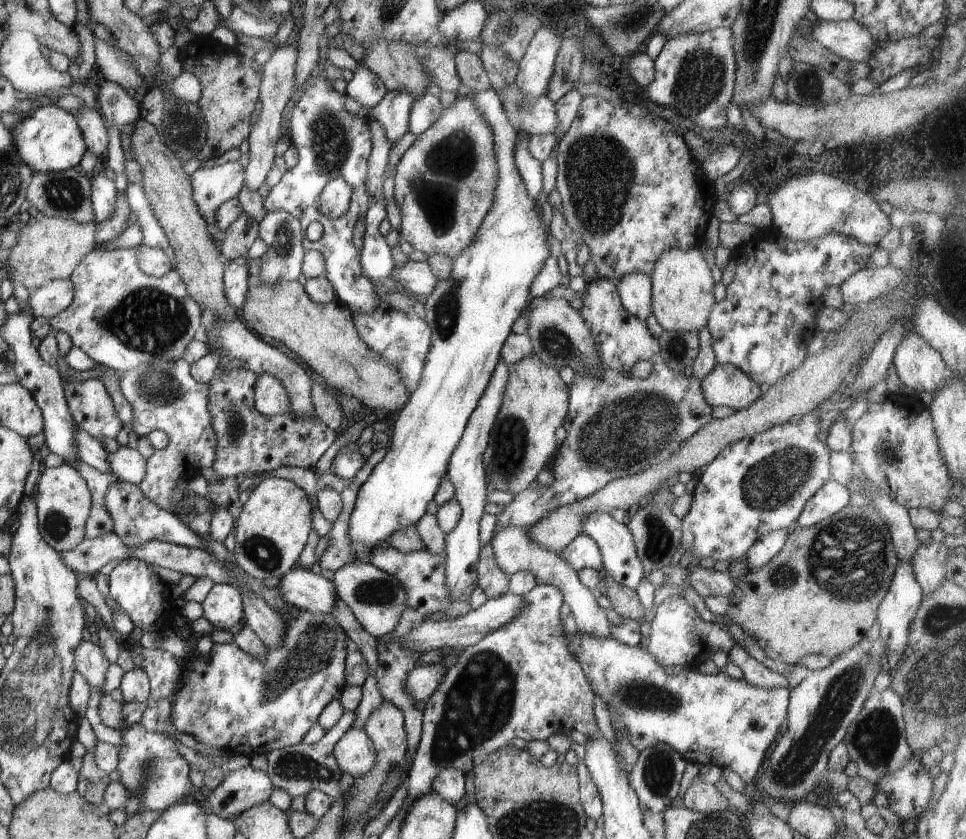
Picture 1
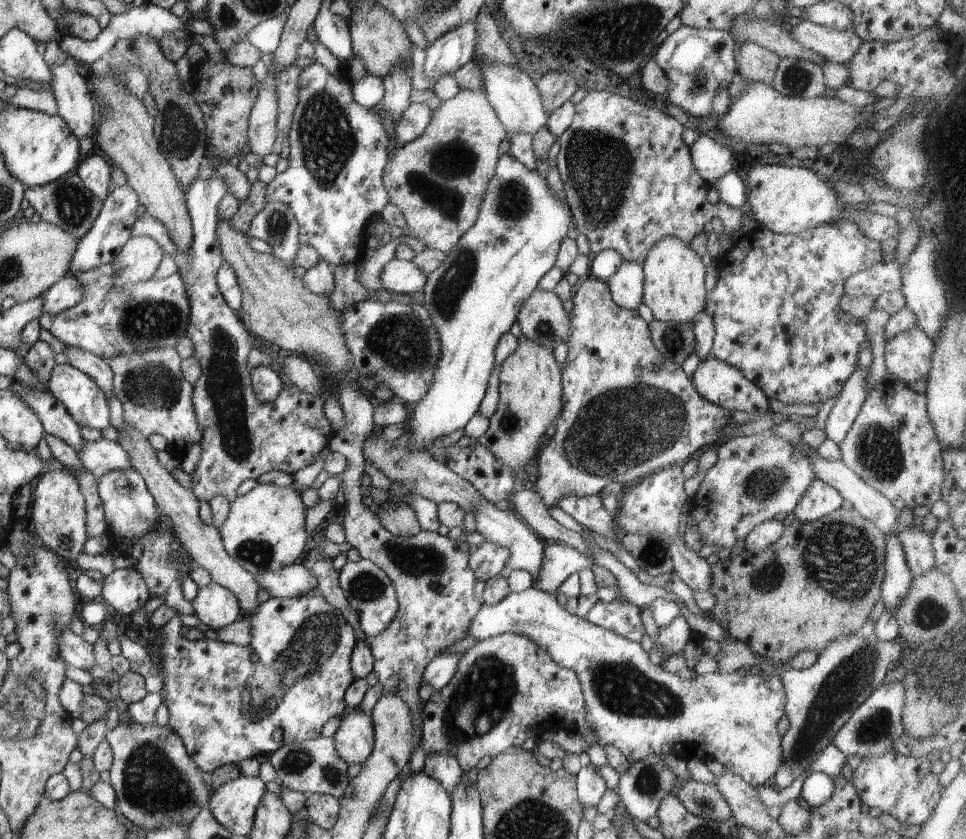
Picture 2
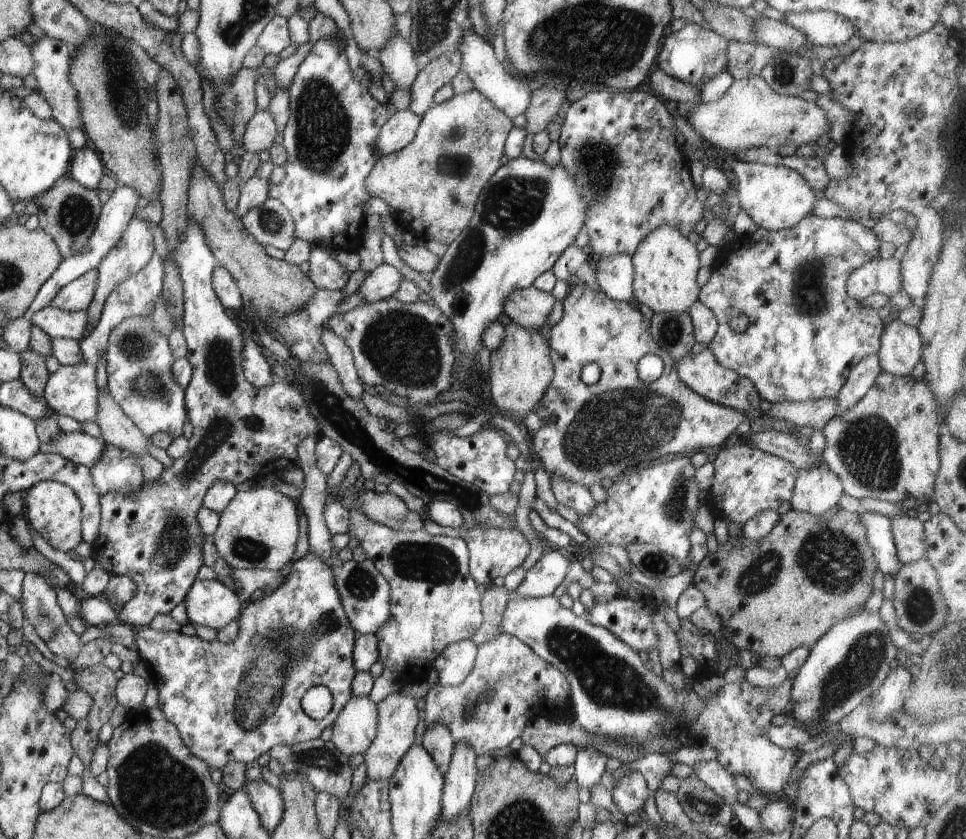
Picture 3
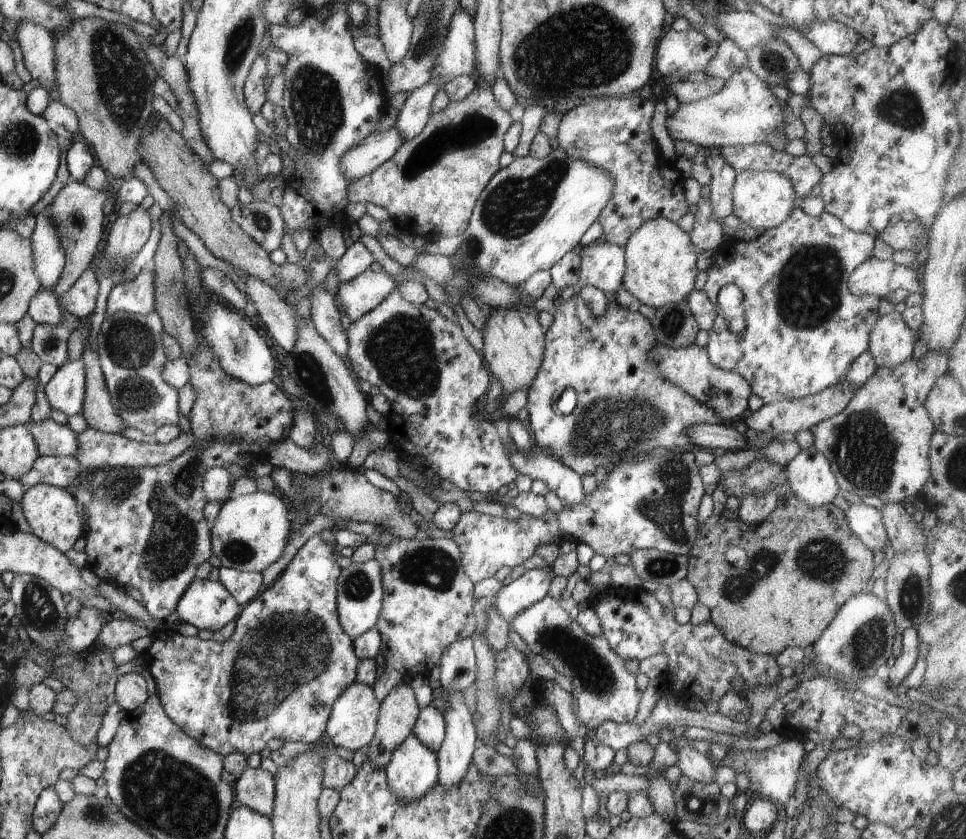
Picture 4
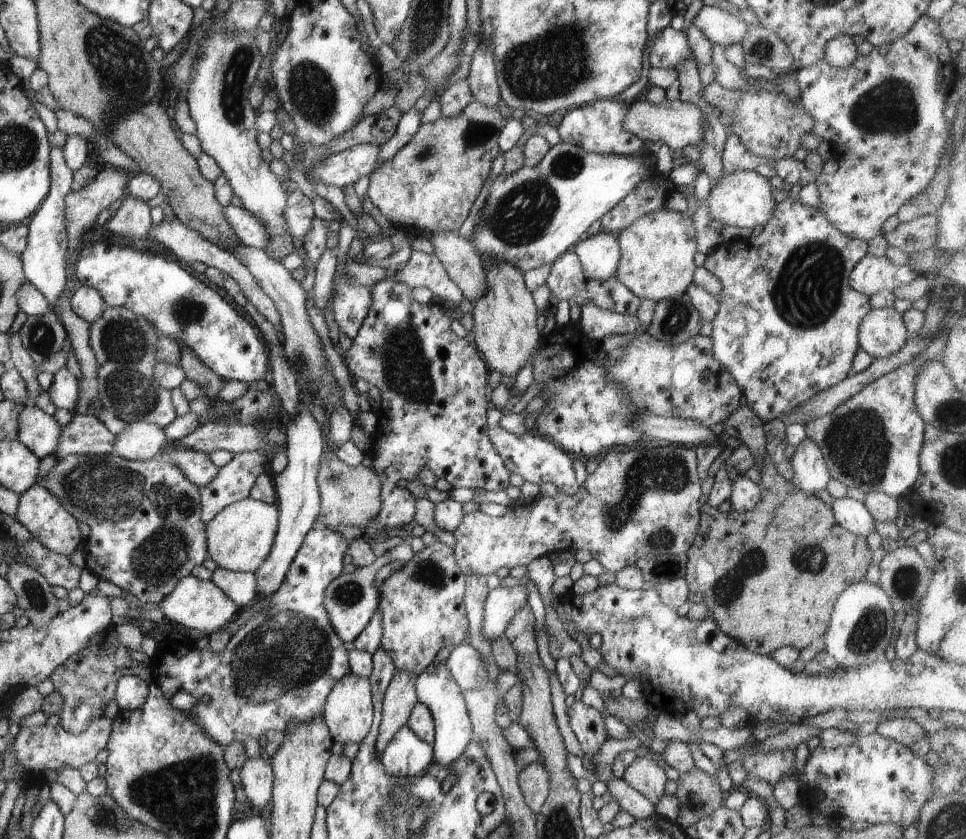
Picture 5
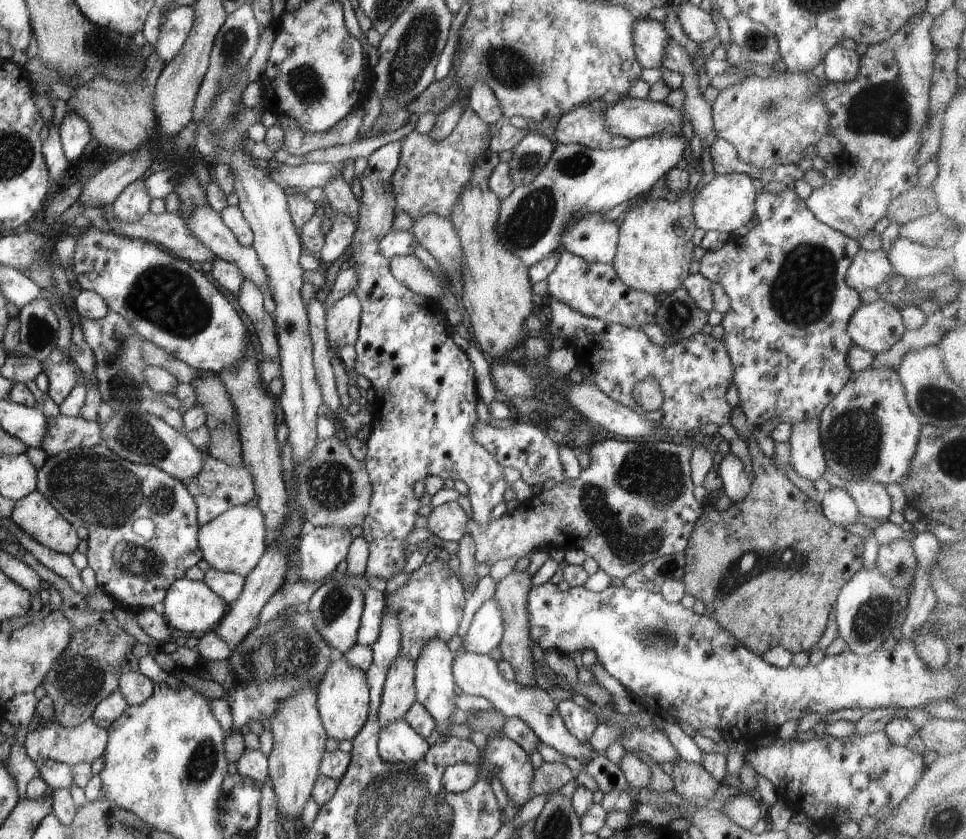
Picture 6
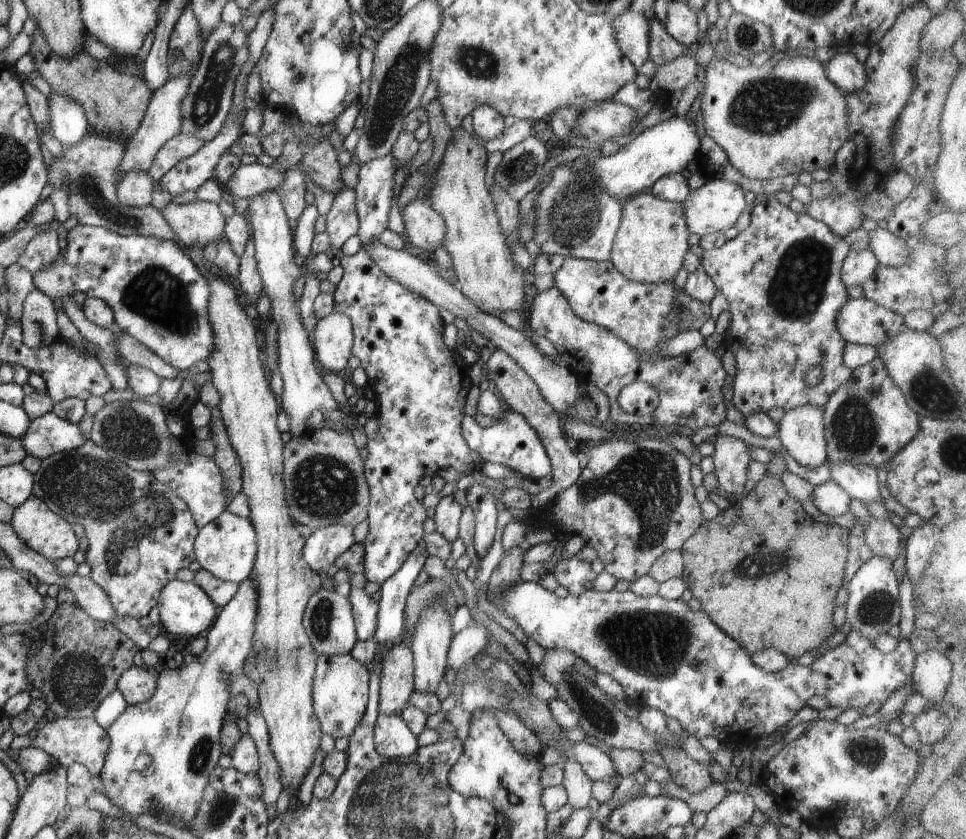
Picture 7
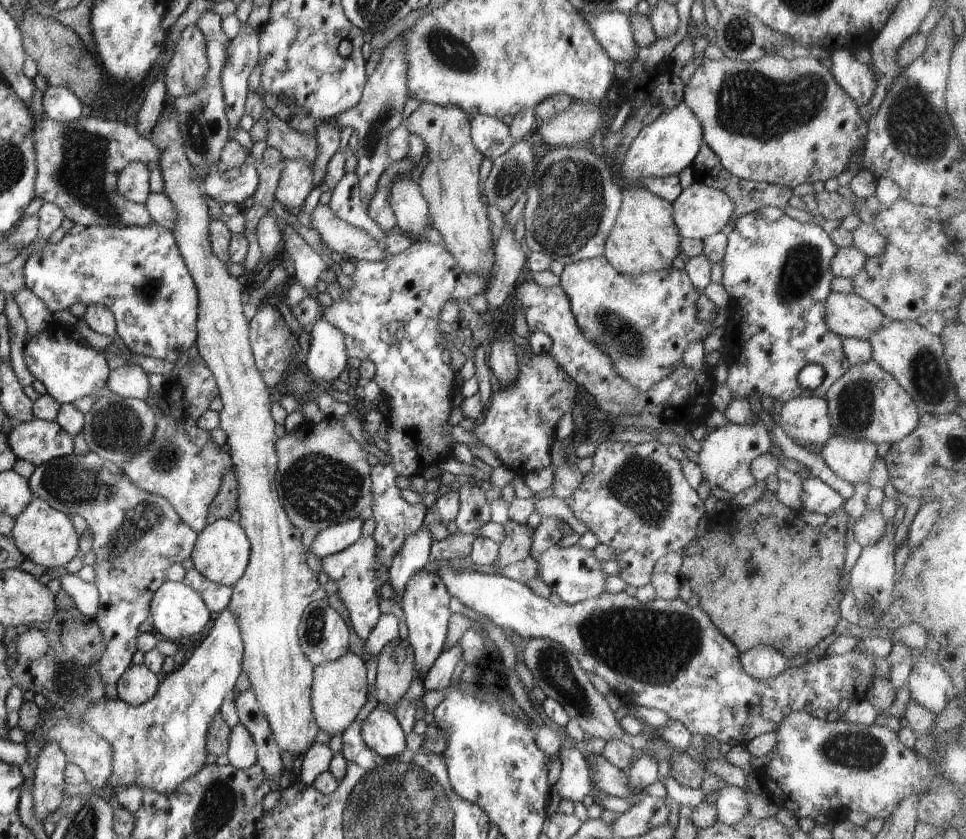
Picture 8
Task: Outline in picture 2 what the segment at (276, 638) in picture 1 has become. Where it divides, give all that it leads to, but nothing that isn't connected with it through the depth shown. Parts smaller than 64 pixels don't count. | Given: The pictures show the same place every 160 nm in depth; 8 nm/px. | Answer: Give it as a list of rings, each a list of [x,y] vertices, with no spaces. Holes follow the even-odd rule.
[[[125,423],[124,427],[118,429],[118,444],[130,454],[132,467],[144,478],[151,496],[158,502],[158,508],[163,515],[167,516],[174,528],[174,534],[195,566],[204,568],[211,576],[211,580],[230,590],[236,596],[243,615],[252,616],[256,614],[256,608],[260,606],[258,602],[258,592],[260,586],[256,578],[247,572],[239,563],[236,563],[226,552],[218,529],[212,525],[204,525],[199,516],[200,500],[196,498],[191,489],[186,489],[179,484],[172,474],[160,464],[154,448],[150,446],[148,437],[136,431],[136,428]]]

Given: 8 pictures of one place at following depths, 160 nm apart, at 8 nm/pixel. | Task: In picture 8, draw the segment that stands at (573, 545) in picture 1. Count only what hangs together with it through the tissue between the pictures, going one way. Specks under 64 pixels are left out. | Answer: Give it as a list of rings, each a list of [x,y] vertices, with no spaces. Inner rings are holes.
[[[459,644],[442,651],[442,654],[434,661],[432,668],[423,678],[421,691],[444,691],[452,686],[450,678],[458,660],[462,658],[462,649]]]

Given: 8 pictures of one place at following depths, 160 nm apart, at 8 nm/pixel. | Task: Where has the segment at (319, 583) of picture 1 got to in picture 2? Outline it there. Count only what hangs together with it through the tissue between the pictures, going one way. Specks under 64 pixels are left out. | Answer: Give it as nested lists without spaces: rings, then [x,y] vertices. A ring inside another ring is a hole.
[[[300,562],[278,571],[262,572],[255,578],[270,597],[298,598],[308,592],[318,591],[318,578]]]

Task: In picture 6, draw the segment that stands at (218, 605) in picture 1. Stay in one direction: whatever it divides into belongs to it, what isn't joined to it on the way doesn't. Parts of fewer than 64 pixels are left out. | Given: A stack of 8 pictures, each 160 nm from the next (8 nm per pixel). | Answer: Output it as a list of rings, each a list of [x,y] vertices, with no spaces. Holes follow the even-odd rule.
[[[186,577],[175,580],[170,588],[167,588],[166,598],[163,600],[163,616],[167,623],[186,634],[192,632],[209,633],[222,620],[229,604],[224,602],[218,593],[215,593],[203,580],[193,581]]]

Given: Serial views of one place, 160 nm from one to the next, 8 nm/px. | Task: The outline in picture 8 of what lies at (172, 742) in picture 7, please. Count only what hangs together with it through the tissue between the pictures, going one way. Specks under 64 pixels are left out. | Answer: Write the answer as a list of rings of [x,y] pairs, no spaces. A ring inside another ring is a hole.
[[[226,608],[214,617],[210,634],[196,648],[183,665],[168,673],[157,688],[156,694],[139,705],[125,703],[119,698],[98,699],[81,716],[80,721],[90,726],[104,737],[114,748],[114,770],[107,781],[114,787],[118,785],[142,785],[156,792],[167,793],[178,789],[187,778],[194,776],[204,767],[206,755],[206,733],[213,716],[220,712],[225,696],[230,696],[238,676],[242,674],[243,640],[234,615]]]

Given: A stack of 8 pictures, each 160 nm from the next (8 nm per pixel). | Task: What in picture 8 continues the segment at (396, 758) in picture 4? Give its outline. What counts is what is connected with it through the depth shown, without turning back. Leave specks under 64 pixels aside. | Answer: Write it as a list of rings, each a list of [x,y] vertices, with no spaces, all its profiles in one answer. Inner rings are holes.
[[[377,706],[362,722],[361,739],[384,758],[396,758],[406,750],[406,733],[392,712]]]

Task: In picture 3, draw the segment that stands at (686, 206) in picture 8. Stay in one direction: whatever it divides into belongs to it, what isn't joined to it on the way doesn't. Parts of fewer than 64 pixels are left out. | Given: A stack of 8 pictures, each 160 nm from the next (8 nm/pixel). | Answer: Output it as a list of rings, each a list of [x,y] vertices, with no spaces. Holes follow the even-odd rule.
[[[737,158],[730,161],[730,168],[736,174],[735,202],[740,203],[741,210],[744,210],[759,228],[783,231],[798,224],[812,212],[817,199],[814,189],[801,174],[786,167],[747,163]]]

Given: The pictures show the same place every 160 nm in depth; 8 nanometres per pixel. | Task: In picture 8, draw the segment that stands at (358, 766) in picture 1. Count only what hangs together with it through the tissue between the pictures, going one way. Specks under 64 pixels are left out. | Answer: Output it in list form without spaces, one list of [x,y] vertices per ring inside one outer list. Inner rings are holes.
[[[350,651],[338,660],[315,666],[311,686],[311,707],[319,730],[324,730],[331,736],[341,735],[366,704],[368,690],[366,663]]]

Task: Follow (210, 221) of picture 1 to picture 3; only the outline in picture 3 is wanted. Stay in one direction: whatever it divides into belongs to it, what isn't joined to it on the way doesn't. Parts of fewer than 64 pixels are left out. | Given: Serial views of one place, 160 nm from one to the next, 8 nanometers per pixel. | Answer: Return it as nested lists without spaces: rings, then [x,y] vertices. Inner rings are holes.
[[[189,219],[185,230],[186,240],[180,242],[174,252],[169,250],[162,228],[155,224],[153,227],[156,228],[156,254],[177,264],[183,286],[181,330],[187,342],[185,357],[192,365],[191,379],[185,388],[185,405],[193,432],[184,455],[174,459],[171,466],[164,467],[162,474],[154,482],[145,482],[137,491],[127,495],[114,491],[100,494],[101,525],[99,535],[91,545],[91,557],[111,575],[127,576],[135,581],[138,592],[117,611],[117,622],[128,624],[134,630],[148,627],[158,614],[169,614],[185,599],[186,593],[197,579],[199,568],[204,565],[203,543],[206,536],[200,529],[197,514],[203,507],[203,498],[210,486],[216,481],[228,481],[235,485],[245,480],[259,482],[268,475],[276,475],[280,469],[299,464],[297,446],[303,438],[310,435],[320,436],[319,422],[309,411],[295,384],[276,379],[272,385],[258,388],[245,379],[241,367],[244,333],[228,317],[226,309],[214,292],[212,275],[218,263],[206,244],[200,225]]]

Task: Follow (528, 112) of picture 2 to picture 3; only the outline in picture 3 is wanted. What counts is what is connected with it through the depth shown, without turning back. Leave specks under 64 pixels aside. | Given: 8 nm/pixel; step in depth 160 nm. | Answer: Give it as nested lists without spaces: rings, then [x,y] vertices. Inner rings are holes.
[[[470,29],[462,37],[458,50],[462,57],[461,70],[472,79],[474,89],[488,97],[488,100],[491,100],[508,118],[513,119],[520,114],[525,114],[525,110],[531,103],[531,94],[534,89],[525,78],[514,75],[510,68],[506,72],[507,63],[502,64],[496,59],[490,41]]]

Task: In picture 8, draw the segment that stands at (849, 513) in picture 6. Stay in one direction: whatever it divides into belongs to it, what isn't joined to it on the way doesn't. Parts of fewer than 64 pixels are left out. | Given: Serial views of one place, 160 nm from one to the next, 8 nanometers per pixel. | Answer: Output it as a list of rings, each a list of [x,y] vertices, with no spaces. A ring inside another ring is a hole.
[[[812,476],[802,481],[800,498],[803,508],[825,514],[829,518],[835,510],[842,509],[845,503],[845,498],[831,486],[822,482],[820,478]]]

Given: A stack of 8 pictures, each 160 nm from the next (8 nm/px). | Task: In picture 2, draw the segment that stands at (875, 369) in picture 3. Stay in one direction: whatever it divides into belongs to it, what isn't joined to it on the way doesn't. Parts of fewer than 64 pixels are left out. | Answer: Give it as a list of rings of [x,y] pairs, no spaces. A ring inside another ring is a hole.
[[[869,368],[856,369],[850,378],[843,384],[843,389],[837,394],[837,400],[832,410],[830,411],[824,432],[828,438],[831,438],[836,444],[841,444],[848,434],[849,428],[856,420],[860,412],[862,403],[868,396],[868,384],[866,383],[866,376],[868,376]]]

